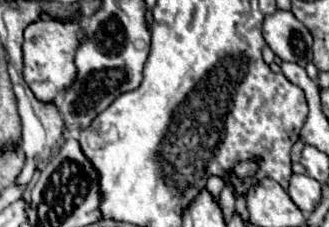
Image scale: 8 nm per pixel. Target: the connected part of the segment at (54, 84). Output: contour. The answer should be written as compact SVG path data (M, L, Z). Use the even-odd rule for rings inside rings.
M43 17L41 21L29 25L25 29L25 43L23 43L23 57L25 57L25 69L23 77L37 99L41 101L53 101L59 89L65 89L75 79L75 63L73 55L79 47L83 37L83 31L79 29L79 19L71 23L51 21L49 17Z

